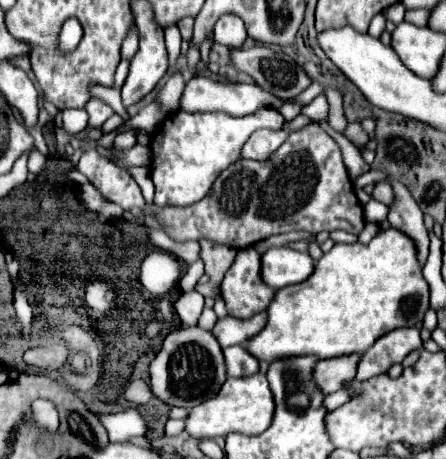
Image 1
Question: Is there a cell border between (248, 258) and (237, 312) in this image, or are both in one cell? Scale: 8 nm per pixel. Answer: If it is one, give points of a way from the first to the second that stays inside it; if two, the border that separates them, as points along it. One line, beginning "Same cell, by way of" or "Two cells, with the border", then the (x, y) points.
Same cell, by way of (237, 289)

